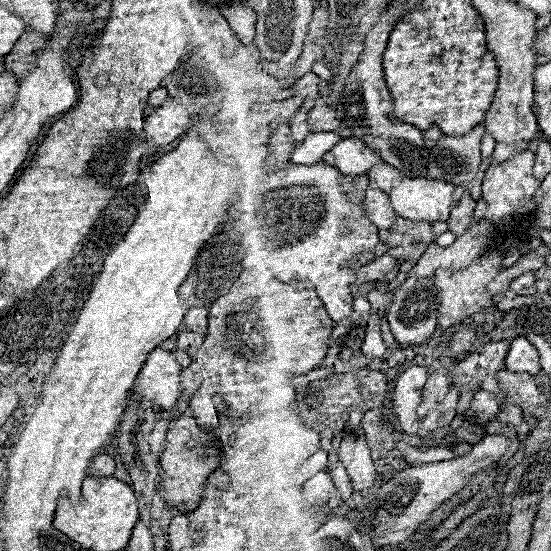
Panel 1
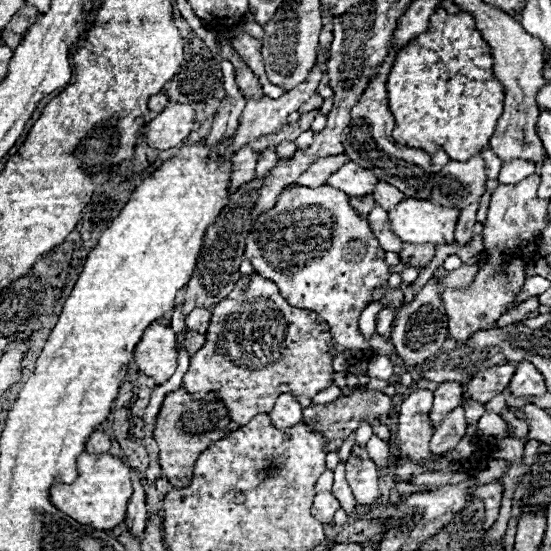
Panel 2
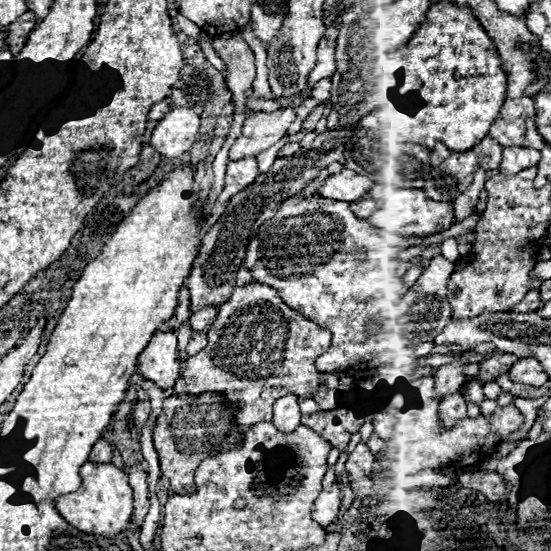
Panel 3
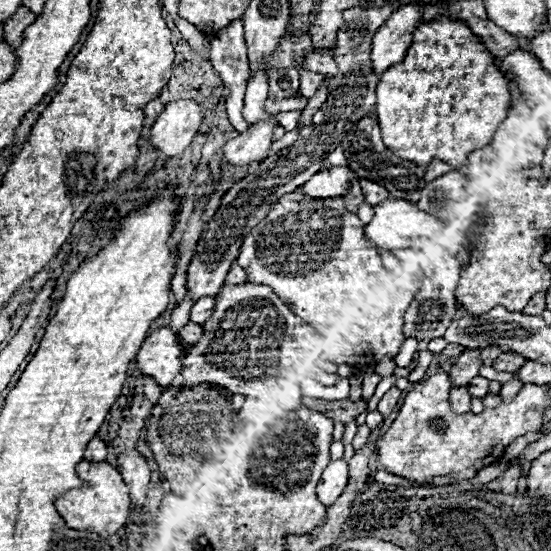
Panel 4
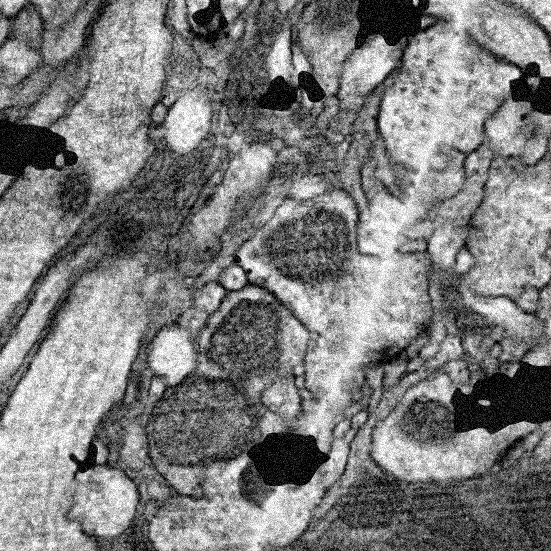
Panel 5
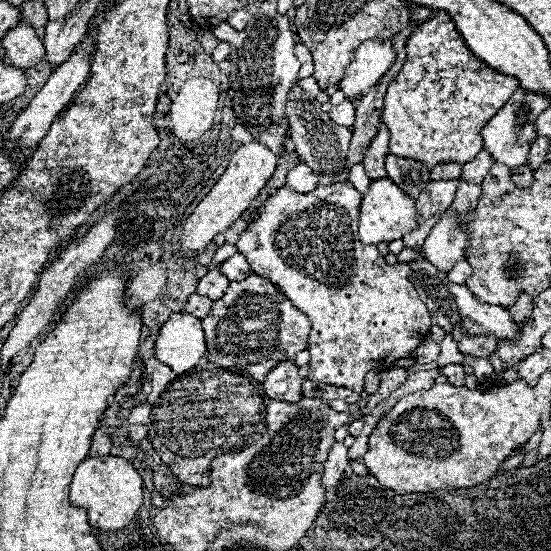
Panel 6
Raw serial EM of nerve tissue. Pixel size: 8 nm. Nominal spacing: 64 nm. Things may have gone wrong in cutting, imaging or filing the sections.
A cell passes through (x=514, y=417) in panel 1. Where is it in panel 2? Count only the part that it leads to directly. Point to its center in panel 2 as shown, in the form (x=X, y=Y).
(x=521, y=429)

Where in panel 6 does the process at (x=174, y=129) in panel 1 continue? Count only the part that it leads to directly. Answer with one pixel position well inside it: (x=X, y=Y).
(x=194, y=110)

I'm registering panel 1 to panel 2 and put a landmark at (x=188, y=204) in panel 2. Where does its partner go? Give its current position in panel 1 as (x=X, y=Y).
(x=187, y=198)

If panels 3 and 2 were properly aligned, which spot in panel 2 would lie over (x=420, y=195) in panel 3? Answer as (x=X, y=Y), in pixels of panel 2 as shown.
(x=421, y=203)

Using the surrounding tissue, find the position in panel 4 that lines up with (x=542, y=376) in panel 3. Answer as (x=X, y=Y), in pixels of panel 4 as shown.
(x=548, y=378)

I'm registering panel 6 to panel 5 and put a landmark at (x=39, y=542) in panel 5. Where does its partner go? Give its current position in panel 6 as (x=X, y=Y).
(x=42, y=533)

